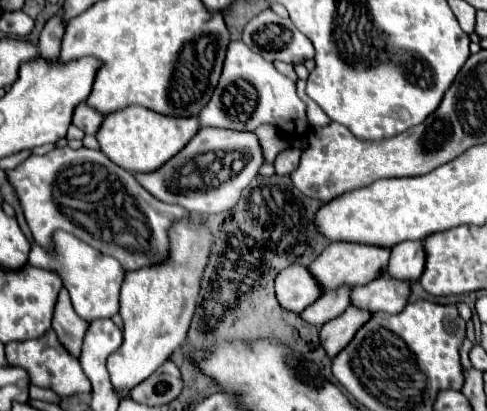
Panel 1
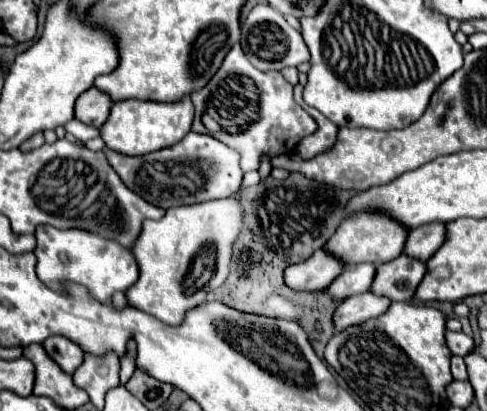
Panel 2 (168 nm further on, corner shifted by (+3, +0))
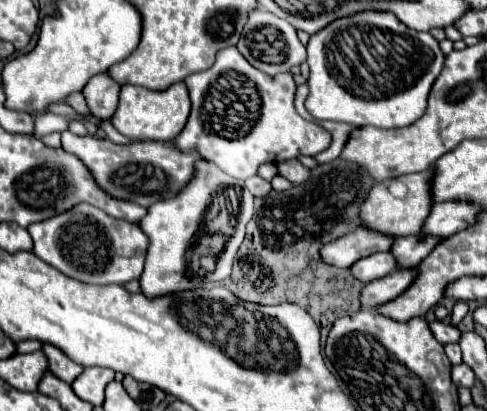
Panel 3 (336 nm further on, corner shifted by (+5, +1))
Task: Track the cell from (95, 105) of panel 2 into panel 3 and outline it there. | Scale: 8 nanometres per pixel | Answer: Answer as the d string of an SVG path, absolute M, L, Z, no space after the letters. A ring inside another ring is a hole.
M97 74L83 88L83 96L85 96L91 116L95 116L99 120L109 120L117 108L119 84L111 82L111 78L107 78L107 74Z

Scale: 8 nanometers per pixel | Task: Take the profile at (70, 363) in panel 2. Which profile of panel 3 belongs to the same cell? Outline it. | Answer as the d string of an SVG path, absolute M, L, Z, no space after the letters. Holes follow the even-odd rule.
M43 344L41 350L49 360L49 370L57 378L65 380L67 384L71 384L83 372L83 366L79 366L77 362L71 362L71 358L67 358L67 354L63 354L63 350L55 348L53 344Z

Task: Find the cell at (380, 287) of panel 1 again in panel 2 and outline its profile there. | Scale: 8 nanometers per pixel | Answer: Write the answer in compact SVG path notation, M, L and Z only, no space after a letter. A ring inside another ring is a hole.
M401 253L397 259L377 267L371 291L375 295L385 295L391 301L411 301L425 275L425 267L425 261L409 259L409 255Z

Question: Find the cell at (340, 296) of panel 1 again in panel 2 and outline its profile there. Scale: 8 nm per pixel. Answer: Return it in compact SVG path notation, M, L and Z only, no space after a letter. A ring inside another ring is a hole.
M361 263L355 267L349 267L351 271L343 271L331 285L329 285L329 293L337 299L347 299L349 295L357 295L357 293L365 293L369 291L371 283L373 283L373 275L377 271L377 267L373 263Z

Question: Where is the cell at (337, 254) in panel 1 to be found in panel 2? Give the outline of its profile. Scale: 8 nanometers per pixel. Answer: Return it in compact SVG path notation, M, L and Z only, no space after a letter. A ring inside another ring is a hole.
M359 211L343 219L335 235L325 243L325 247L329 247L329 251L333 251L333 255L337 255L345 263L345 267L365 261L387 263L403 251L405 235L409 235L409 229L401 227L401 223L397 223L393 217L387 217L381 211Z

